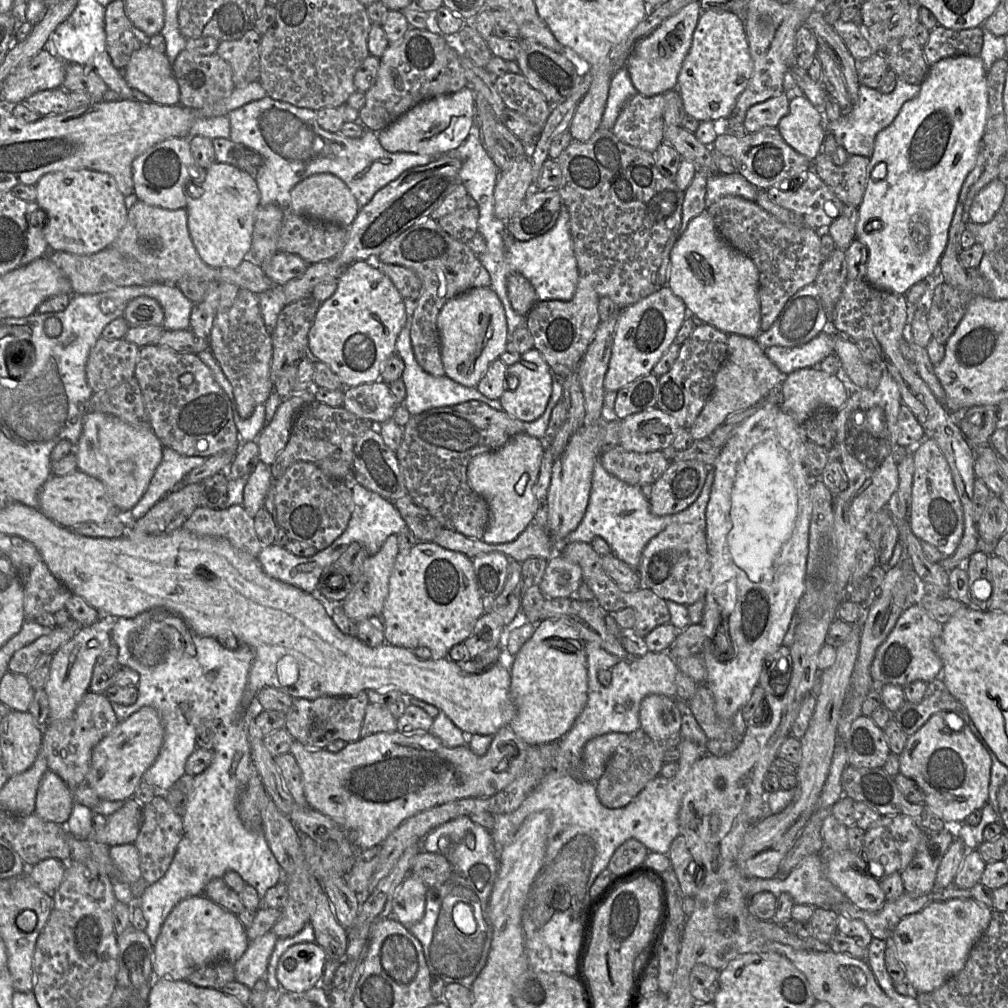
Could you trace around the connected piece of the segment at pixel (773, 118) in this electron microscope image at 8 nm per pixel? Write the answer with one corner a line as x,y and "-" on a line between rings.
786,92
749,108
744,120
748,133
756,133
764,127
778,128
780,120
789,112
790,97

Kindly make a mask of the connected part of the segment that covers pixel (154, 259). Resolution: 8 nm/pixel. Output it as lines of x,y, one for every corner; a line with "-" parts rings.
138,200
127,213
127,221
118,237
111,245
123,256
134,259
151,271
154,271
160,282
177,286
179,279
191,277
197,280
228,282
237,285
241,289
247,289
255,294
260,294
272,288
275,284
263,272
261,266
252,259
246,259
236,268
214,268
207,265
199,256
188,229
188,215
185,208
169,210
159,206
147,204

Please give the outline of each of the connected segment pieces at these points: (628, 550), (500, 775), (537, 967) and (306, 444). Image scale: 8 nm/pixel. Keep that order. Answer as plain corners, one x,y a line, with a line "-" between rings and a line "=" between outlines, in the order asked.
598,457
594,464
592,485
589,496
588,505
585,514
578,525
578,527
571,532
564,539
553,538
554,552
560,553
563,548
571,542
585,542
591,543
594,537
599,536
603,538
610,546
612,553
621,561
625,562
634,570
637,570
642,552
648,542
663,531
670,524
691,523
699,526
703,530
706,529
706,507
710,498
710,492
714,481
714,470
712,466
708,466
707,476
698,498
686,509
672,515
656,516
650,510
649,501
641,492
641,487
629,485
618,478
610,475
602,466
600,457
=
508,726
492,738
487,752
478,756
467,744
449,748
431,732
381,732
349,742
339,752
310,749
294,740
290,751
302,772
303,790
310,808
328,816
347,834
358,850
381,845
405,820
432,807
469,797
490,797
507,787
521,772
529,745
=
585,643
587,657
588,691
587,702
570,730
558,741
558,754
552,766
544,775
537,787
528,795
523,803
513,812
494,815
495,825
490,831
497,854
507,846
525,821
535,812
546,812
550,815
551,825
546,842
543,865
538,872
522,913
522,928
528,965
534,971
563,972
577,978
578,962
583,943
586,938
590,921
592,897
590,887
596,877
608,868
608,863
615,850
626,840
634,838
640,841
649,852
668,854
673,840
680,834
679,812
684,794
689,785
689,772
693,764
707,754
705,748
684,740
679,745
680,759
678,772
672,778
661,775
652,779
642,791
626,806
617,809
605,807
599,800
596,783
585,779
583,774
583,750
591,739
608,733
631,734
640,729
639,708
641,701
649,695
663,695
676,698
675,678
680,672
675,659
669,652
648,651
641,657
621,660
611,670
612,680
609,686
604,687
594,677
592,662
590,666
590,649
599,649
=
316,399
311,401
298,413
285,448
271,465
273,479
279,479
288,467
298,461
318,463
332,457
342,459
351,468
355,444
372,425
371,421
358,418
343,406
330,407

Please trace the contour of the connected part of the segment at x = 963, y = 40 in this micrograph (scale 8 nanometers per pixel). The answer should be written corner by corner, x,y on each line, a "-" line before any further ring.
938,25
930,31
928,42
923,46
924,56
929,65
947,57
980,56
983,41
981,27
951,30

